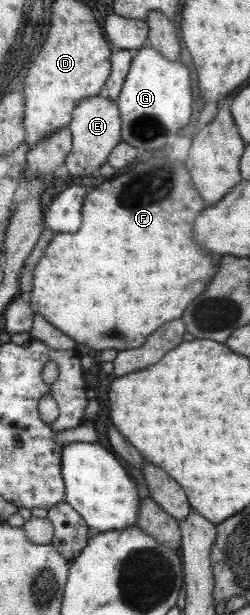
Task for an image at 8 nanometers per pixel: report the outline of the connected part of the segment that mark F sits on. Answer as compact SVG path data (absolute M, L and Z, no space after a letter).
M144 155L142 164L138 164L138 166L140 166L140 168L137 169L138 171L134 170L118 175L117 178L109 178L87 195L82 206L82 228L80 228L76 234L57 232L50 246L46 249L42 260L38 262L36 272L34 272L32 298L29 300L29 303L32 305L36 314L42 314L42 316L46 318L50 324L54 324L60 332L73 338L77 344L85 344L90 349L106 350L114 348L114 350L130 350L130 348L142 346L142 344L146 342L146 338L148 338L158 326L162 326L162 324L168 322L168 320L182 318L182 310L184 310L196 296L200 296L204 290L213 284L213 279L221 268L223 255L209 251L206 247L196 244L197 240L195 239L195 232L192 232L192 228L195 228L195 221L197 220L198 214L201 214L208 206L205 204L202 195L198 194L197 187L193 182L193 176L189 170L186 170L184 162L170 160L170 158L166 158L164 155L161 155L160 158L148 160L148 155Z

